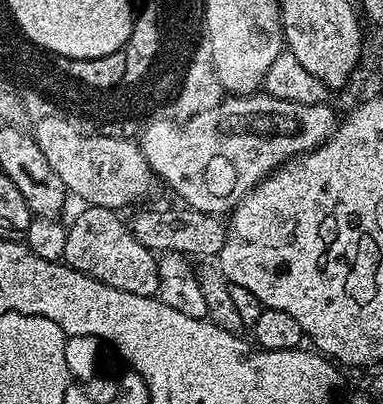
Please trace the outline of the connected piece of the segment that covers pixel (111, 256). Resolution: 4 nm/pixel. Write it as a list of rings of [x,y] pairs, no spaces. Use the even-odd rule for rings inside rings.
[[[87,205],[74,218],[74,223],[66,226],[64,240],[64,256],[61,261],[71,266],[76,272],[84,272],[92,280],[100,280],[100,284],[108,284],[108,288],[116,288],[120,292],[132,292],[132,296],[155,297],[158,293],[160,276],[158,275],[158,258],[154,251],[144,248],[140,240],[136,240],[133,230],[124,221],[117,209]]]

